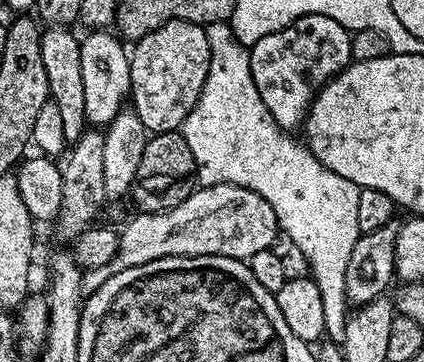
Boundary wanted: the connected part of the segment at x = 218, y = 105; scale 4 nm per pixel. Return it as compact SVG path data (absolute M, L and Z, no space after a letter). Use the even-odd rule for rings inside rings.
M230 21L208 22L205 29L209 36L209 76L205 76L205 88L197 104L185 116L181 133L189 152L193 152L195 161L194 177L200 187L229 184L249 188L257 192L273 208L279 221L280 231L307 257L311 265L310 277L314 278L321 292L321 304L325 308L325 334L330 341L342 343L343 329L349 317L349 303L345 296L345 268L349 265L349 255L353 253L353 244L359 239L357 228L357 196L360 187L345 176L337 176L317 156L313 156L302 141L294 142L290 133L278 126L253 84L251 52L248 47L235 38Z

